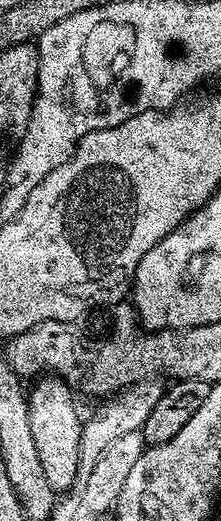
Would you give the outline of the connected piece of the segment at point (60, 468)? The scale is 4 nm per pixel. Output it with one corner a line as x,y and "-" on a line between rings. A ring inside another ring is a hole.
54,375
40,376
32,385
35,386
30,386
27,399
29,427
37,442
41,468
49,479
49,487
56,491
74,490
77,485
77,463
81,459
81,431
84,423
84,418
79,417
79,409
75,406
76,394
67,382

